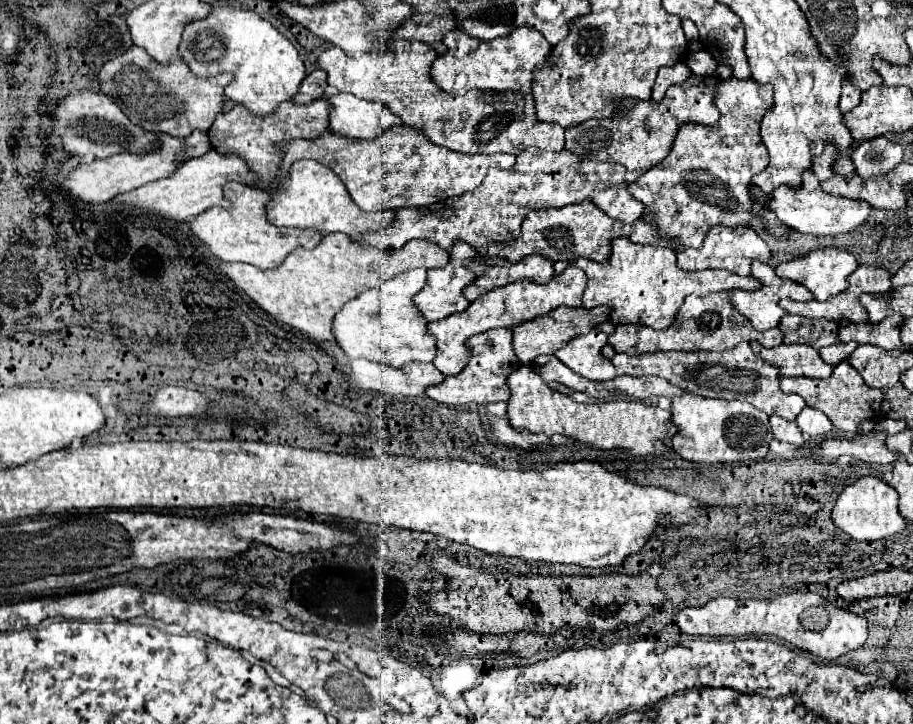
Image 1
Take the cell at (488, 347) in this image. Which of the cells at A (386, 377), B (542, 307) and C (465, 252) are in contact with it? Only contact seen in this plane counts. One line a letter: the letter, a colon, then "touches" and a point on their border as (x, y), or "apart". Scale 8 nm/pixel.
A: touches (433, 385)
B: touches (468, 349)
C: apart

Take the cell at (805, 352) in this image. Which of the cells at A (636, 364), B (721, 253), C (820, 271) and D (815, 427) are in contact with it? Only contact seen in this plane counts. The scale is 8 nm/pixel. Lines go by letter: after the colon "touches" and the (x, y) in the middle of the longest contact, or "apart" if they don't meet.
A: touches (764, 360)
B: apart
C: apart
D: apart

